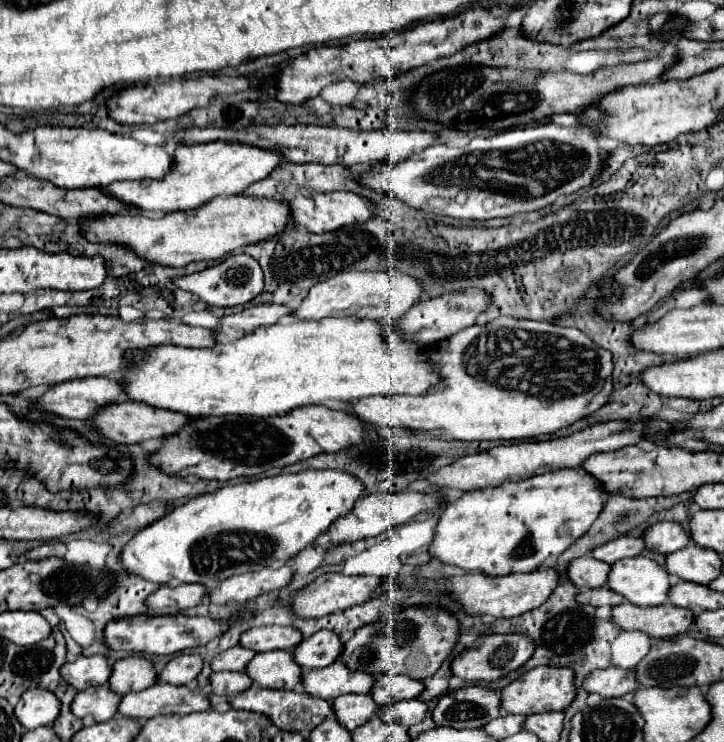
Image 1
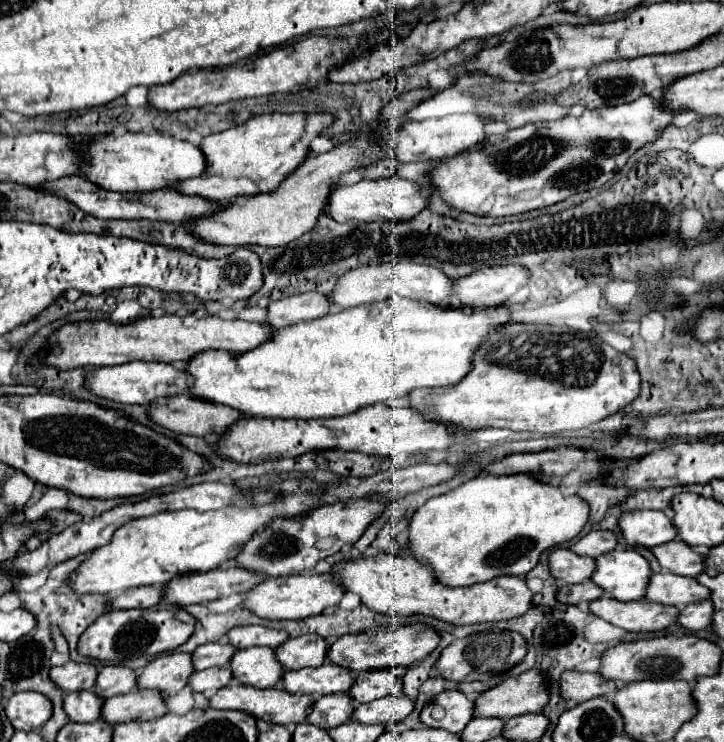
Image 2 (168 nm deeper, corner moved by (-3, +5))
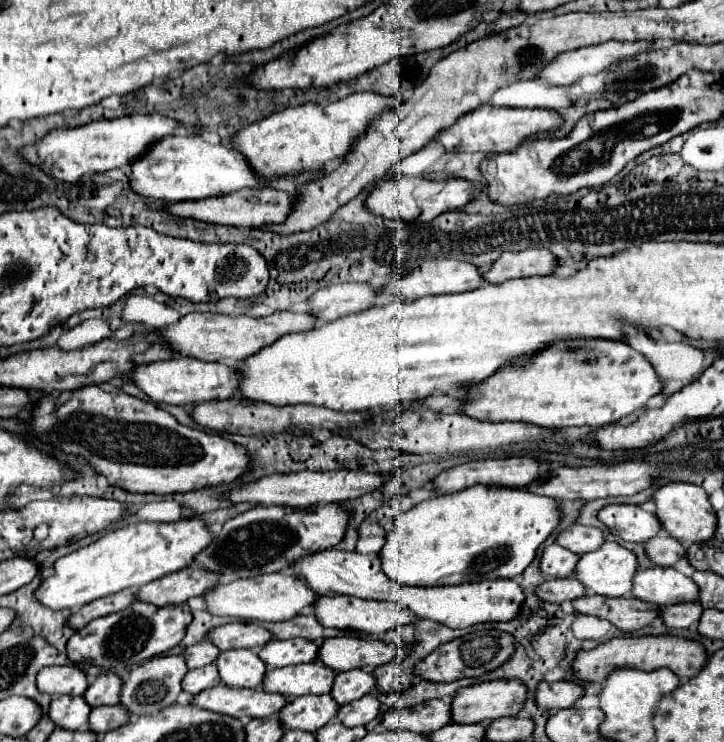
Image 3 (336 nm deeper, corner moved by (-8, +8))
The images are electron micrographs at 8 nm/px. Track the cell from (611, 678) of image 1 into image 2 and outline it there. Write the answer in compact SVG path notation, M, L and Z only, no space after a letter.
M566 671L560 677L562 697L584 703L594 697L602 697L616 689L612 679L604 679L600 673L582 673L582 671Z

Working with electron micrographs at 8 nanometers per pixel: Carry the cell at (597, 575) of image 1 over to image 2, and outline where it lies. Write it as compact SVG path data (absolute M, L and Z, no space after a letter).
M556 549L550 555L550 571L556 579L562 579L564 583L584 583L592 579L594 569L596 569L596 559L576 555L570 549Z

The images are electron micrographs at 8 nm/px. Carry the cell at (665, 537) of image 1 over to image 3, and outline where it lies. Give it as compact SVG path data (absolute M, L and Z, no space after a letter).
M609 504L599 510L597 518L613 536L627 542L645 544L649 538L661 532L659 520L641 505Z

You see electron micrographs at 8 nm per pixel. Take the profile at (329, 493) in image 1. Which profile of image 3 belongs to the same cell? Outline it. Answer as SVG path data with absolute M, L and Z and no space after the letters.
M177 520L169 524L127 524L101 536L93 544L59 558L53 564L55 572L41 580L39 588L35 590L35 598L51 610L77 610L97 598L121 592L125 588L141 588L151 580L189 566L195 556L207 544L211 544L211 540L213 536L203 520Z

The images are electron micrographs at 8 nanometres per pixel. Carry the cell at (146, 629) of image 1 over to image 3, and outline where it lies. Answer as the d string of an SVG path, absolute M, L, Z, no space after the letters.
M133 602L123 612L97 618L85 628L77 630L67 642L67 656L75 664L79 664L81 660L89 660L95 666L107 670L113 670L117 666L135 666L177 646L185 638L191 620L193 618L187 604L157 608L153 604Z

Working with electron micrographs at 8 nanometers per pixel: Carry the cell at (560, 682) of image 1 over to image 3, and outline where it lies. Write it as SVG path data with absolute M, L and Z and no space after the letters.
M491 680L461 688L451 702L451 720L457 724L487 724L495 718L517 716L525 702L525 686L519 680Z

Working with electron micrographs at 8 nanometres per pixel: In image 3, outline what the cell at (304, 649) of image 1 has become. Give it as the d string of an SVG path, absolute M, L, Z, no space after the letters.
M293 638L293 640L269 640L261 652L259 658L267 664L267 668L283 668L289 664L305 664L313 662L317 658L317 646L309 640Z

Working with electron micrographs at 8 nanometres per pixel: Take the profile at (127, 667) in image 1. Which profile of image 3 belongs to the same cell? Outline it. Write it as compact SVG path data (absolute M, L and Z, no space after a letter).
M111 672L99 674L97 680L87 688L83 698L85 698L85 702L89 702L91 708L115 706L115 704L119 704L121 684L123 682L121 682L121 678L117 674L111 674Z

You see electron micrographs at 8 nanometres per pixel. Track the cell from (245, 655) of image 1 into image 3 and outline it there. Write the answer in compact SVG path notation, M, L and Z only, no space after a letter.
M203 640L201 644L193 644L193 646L185 648L185 652L183 652L183 658L185 658L185 664L189 670L213 664L217 656L219 656L219 648L215 648L207 640Z

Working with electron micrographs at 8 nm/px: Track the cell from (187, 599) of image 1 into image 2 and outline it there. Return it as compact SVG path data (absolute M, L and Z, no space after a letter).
M134 587L132 591L124 591L120 595L112 595L112 609L150 609L162 603L164 595L160 595L164 587Z

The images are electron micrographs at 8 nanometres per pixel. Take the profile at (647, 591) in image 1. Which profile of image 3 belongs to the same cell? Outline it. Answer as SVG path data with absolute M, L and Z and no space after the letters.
M603 542L595 552L579 558L573 576L593 594L617 598L631 594L631 580L637 572L637 558L617 542Z

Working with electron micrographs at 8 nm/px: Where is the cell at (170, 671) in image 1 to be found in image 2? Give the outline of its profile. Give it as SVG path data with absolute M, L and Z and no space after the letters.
M166 653L150 661L138 677L140 689L158 689L166 697L176 695L194 673L190 653Z

